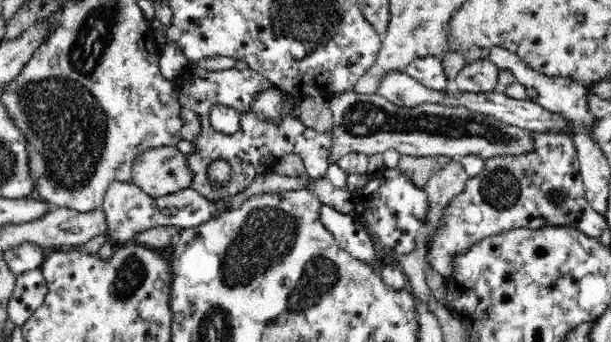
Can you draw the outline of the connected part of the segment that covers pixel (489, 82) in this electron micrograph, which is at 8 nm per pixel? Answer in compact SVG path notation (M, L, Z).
M476 59L460 69L454 89L464 93L494 93L498 89L500 69L490 59Z

